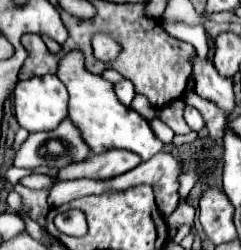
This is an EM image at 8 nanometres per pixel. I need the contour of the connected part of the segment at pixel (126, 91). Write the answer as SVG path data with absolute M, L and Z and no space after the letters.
M122 80L122 82L114 84L114 90L116 90L118 100L122 100L124 104L130 104L132 102L132 98L134 98L134 86L132 86L132 82Z

